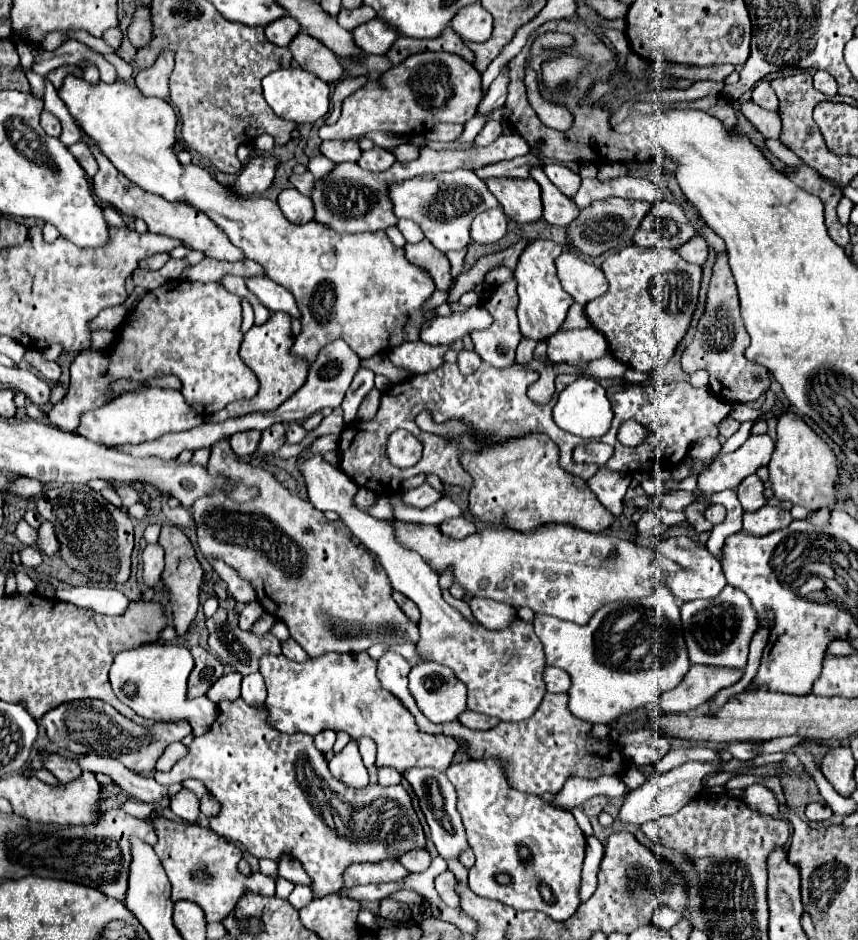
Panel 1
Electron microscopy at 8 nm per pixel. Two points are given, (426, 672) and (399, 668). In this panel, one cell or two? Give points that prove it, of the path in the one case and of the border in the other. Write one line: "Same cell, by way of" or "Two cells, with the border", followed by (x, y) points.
Two cells, with the border (412, 666), (409, 686), (411, 695), (415, 698), (419, 709), (431, 721), (438, 724), (458, 720)

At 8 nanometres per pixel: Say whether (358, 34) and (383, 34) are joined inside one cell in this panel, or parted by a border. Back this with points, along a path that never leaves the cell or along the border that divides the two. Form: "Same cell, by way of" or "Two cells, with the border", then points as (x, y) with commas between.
Same cell, by way of (377, 42)

